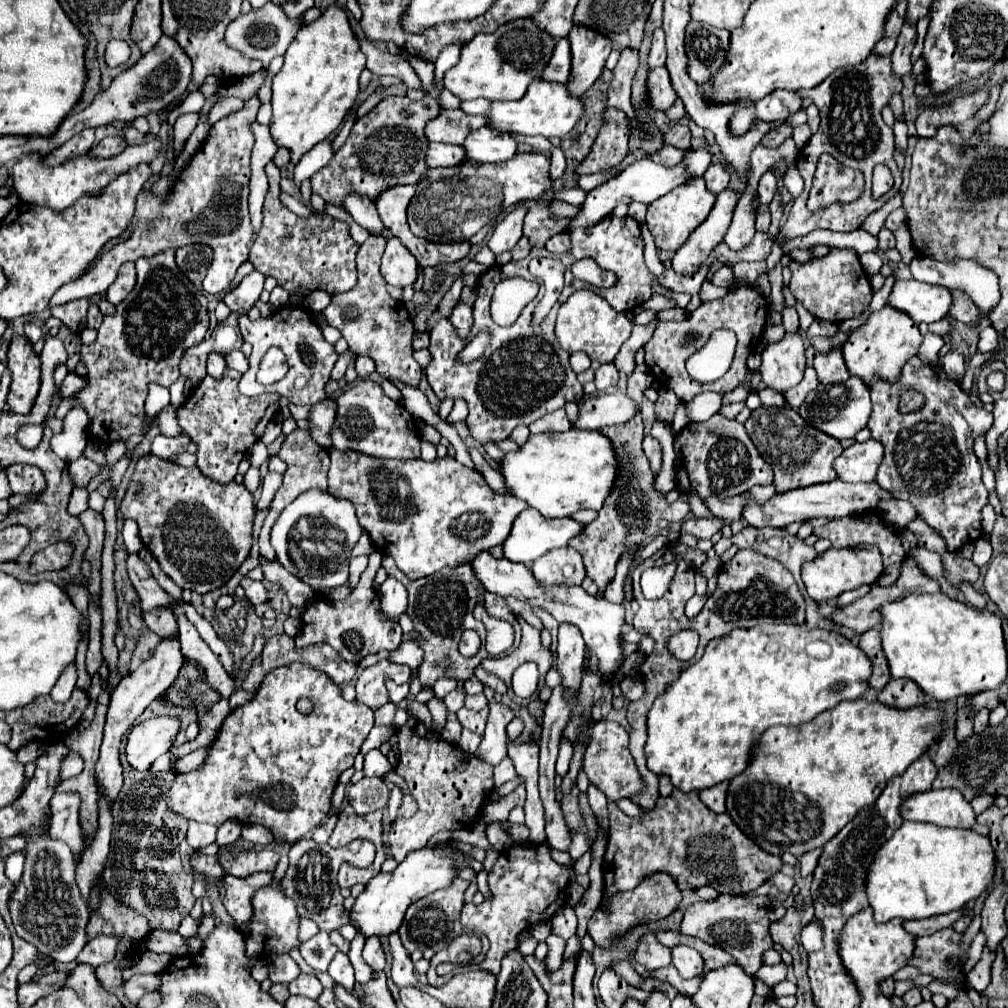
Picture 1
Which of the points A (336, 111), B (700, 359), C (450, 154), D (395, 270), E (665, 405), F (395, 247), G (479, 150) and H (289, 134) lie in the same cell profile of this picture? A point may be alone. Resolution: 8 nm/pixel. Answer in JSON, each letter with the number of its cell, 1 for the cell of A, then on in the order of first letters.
{"A":1,"B":2,"C":3,"D":4,"E":5,"F":4,"G":6,"H":1}

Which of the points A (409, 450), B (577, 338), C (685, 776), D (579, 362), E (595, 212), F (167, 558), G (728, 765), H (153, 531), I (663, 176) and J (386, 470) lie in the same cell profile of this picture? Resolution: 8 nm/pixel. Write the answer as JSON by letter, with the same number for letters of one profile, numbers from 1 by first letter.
{"A":1,"B":2,"C":3,"D":4,"E":5,"F":6,"G":3,"H":6,"I":5,"J":7}

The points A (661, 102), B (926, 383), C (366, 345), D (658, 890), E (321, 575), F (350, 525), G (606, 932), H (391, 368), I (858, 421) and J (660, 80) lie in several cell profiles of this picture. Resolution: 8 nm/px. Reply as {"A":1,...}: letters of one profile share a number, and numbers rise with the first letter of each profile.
{"A":1,"B":2,"C":3,"D":4,"E":5,"F":5,"G":4,"H":3,"I":6,"J":1}

